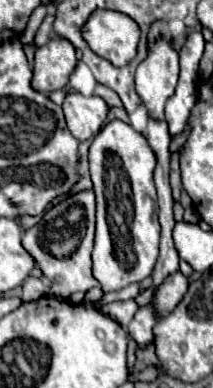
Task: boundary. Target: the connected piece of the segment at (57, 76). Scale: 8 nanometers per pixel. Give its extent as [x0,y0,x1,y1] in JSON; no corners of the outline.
[32,38,76,94]

